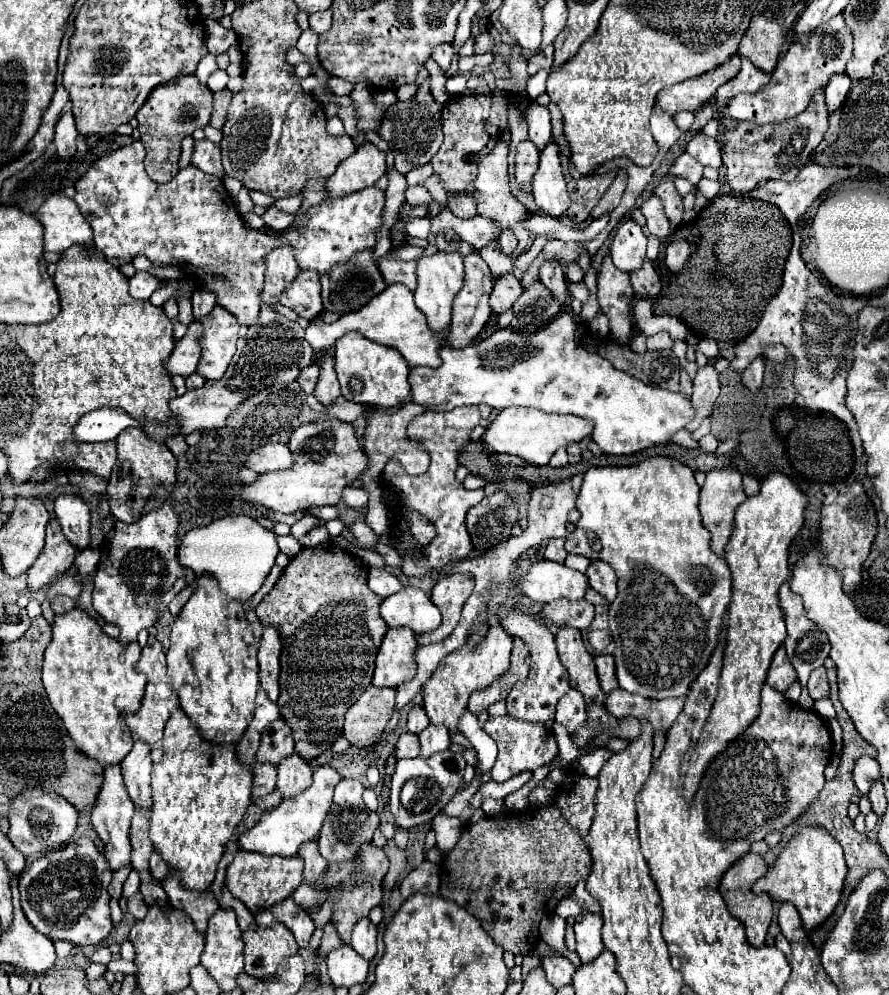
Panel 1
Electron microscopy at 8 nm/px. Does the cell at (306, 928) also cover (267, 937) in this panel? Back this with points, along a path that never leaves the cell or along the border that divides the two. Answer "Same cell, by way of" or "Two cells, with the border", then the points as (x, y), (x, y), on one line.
Two cells, with the border (258, 925), (264, 927), (271, 927), (272, 925), (283, 923), (293, 933), (293, 936), (295, 937), (295, 940), (297, 941), (297, 944), (300, 948)

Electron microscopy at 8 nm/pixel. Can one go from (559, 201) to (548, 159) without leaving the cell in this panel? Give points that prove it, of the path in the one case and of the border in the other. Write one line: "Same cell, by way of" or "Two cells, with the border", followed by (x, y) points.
Same cell, by way of (547, 183)

